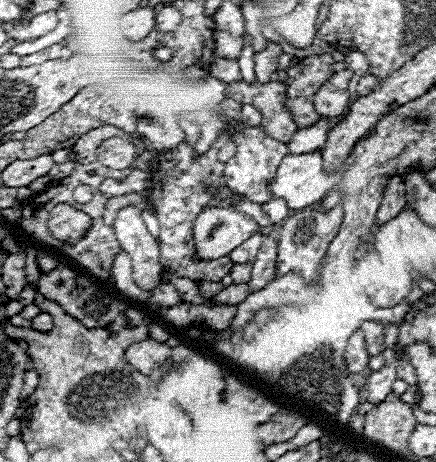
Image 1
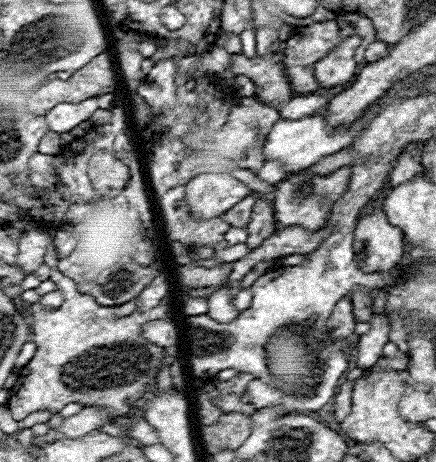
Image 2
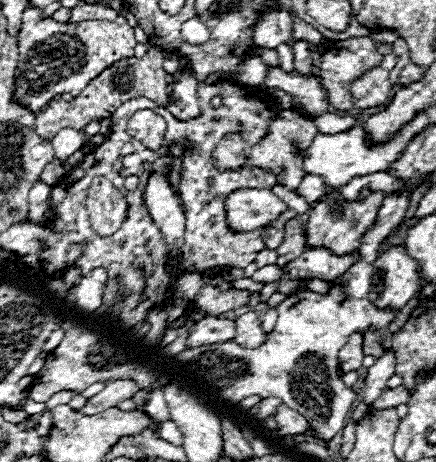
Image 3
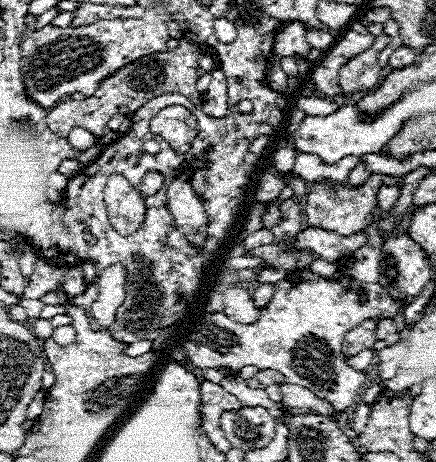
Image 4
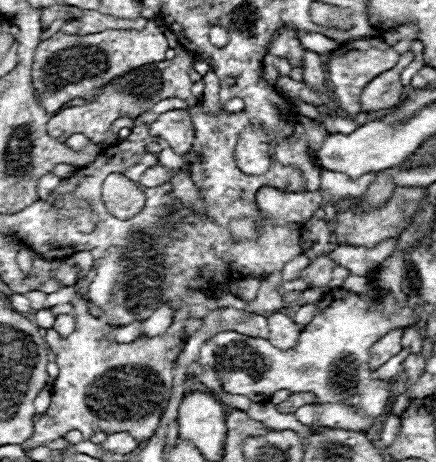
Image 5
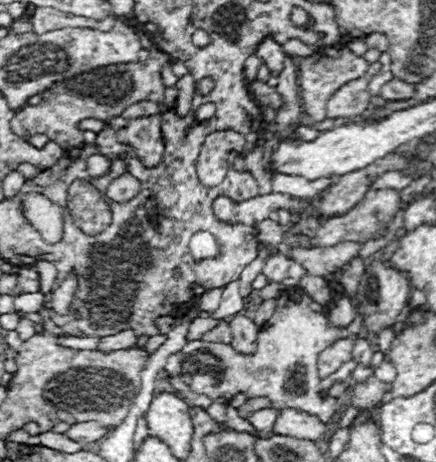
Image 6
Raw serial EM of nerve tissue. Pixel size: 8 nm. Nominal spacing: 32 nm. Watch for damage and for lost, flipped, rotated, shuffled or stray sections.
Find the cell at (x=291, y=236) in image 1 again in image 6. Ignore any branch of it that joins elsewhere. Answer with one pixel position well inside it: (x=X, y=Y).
(x=369, y=221)

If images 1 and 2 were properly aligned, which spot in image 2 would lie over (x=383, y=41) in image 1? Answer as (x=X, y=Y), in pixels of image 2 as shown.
(x=389, y=5)

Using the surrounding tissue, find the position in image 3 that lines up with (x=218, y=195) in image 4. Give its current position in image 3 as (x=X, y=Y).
(x=191, y=188)

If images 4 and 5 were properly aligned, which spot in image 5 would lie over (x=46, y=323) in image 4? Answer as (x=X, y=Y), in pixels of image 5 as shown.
(x=47, y=312)

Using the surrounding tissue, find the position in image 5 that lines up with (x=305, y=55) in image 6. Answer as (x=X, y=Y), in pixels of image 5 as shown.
(x=330, y=49)

